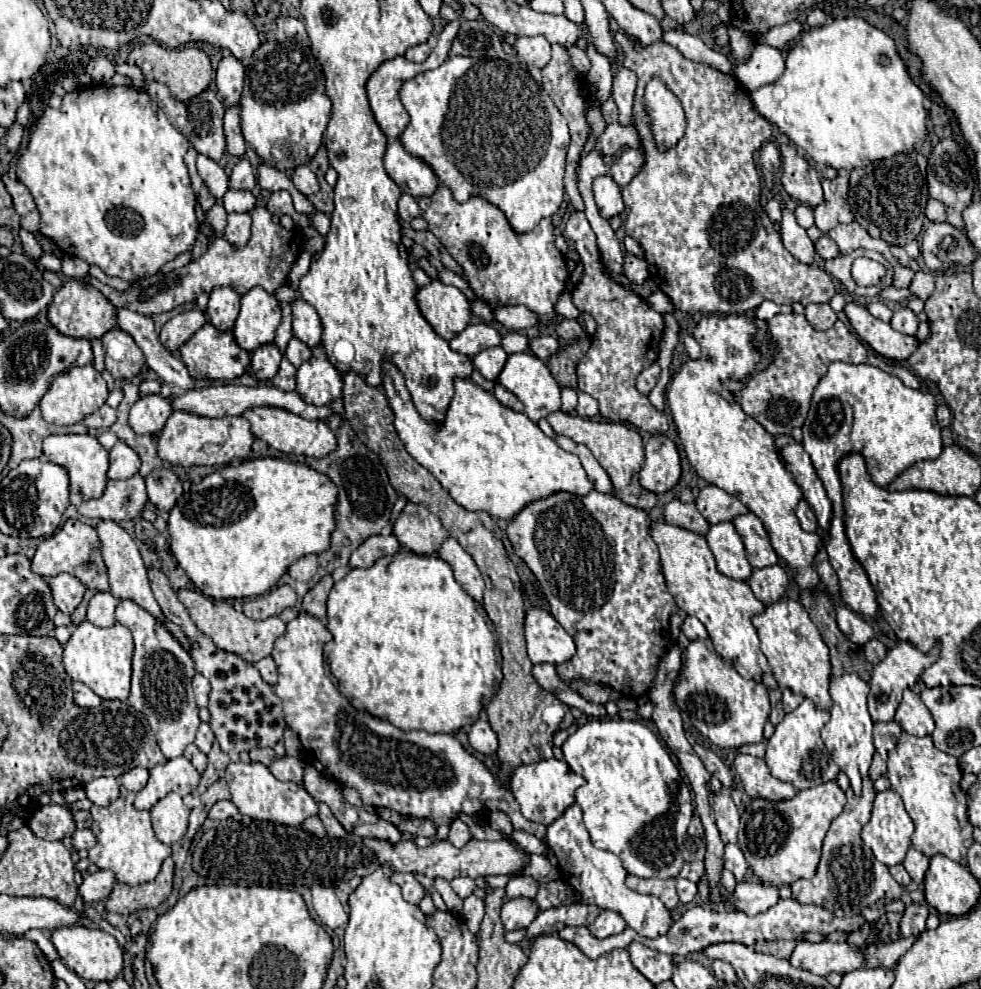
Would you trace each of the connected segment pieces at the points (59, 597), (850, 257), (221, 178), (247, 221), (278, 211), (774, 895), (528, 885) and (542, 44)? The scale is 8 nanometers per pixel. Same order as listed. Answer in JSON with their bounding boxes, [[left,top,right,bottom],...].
[[45,574,85,614],[825,248,893,296],[197,154,229,198],[225,214,251,248],[267,190,301,226],[727,882,779,916],[505,876,539,898],[515,36,551,68]]

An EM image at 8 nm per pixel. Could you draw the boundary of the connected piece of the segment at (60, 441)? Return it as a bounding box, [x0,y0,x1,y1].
[43,434,109,506]

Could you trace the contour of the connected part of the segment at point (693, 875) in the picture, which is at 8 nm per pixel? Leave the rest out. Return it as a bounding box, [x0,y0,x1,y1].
[679,862,705,882]

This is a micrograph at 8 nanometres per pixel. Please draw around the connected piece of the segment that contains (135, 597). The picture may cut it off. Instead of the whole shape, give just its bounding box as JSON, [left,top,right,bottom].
[97,520,199,652]

